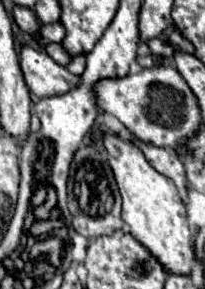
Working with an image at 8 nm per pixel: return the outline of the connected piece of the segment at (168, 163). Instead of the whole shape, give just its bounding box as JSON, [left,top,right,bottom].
[132,138,188,198]

